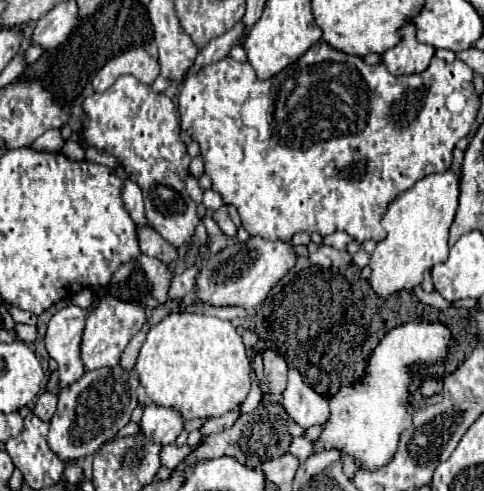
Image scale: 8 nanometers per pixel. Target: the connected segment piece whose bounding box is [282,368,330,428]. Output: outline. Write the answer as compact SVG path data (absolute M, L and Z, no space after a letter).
M294 368L288 370L288 386L284 392L282 406L286 408L288 416L302 428L322 424L330 414L328 400L324 400L310 386L306 386L302 382L300 372Z

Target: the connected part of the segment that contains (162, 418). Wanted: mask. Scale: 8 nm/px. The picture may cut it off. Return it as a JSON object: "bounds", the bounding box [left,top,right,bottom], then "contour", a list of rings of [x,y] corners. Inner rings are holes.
{"bounds":[140,404,184,446],"contour":[[[148,404],[140,420],[142,432],[148,438],[152,438],[152,442],[162,444],[162,446],[172,444],[176,440],[176,436],[182,432],[182,424],[184,420],[180,412],[172,408],[162,408],[156,404]]]}

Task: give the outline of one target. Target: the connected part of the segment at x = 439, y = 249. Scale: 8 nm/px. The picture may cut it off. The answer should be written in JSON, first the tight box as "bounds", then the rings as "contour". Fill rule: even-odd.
{"bounds":[368,170,458,298],"contour":[[[448,170],[418,180],[388,206],[388,212],[382,218],[386,238],[376,244],[376,250],[370,256],[372,274],[368,282],[378,296],[388,298],[400,290],[412,290],[422,282],[426,270],[448,258],[448,230],[458,208],[458,194],[458,174]]]}

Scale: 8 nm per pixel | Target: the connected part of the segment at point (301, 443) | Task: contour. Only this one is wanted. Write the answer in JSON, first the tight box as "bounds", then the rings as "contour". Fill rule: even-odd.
{"bounds":[288,436,312,460],"contour":[[[294,436],[292,444],[288,446],[288,452],[294,454],[298,460],[306,460],[312,454],[312,442],[308,442],[302,436]]]}

